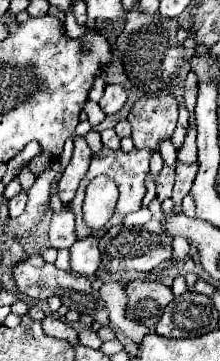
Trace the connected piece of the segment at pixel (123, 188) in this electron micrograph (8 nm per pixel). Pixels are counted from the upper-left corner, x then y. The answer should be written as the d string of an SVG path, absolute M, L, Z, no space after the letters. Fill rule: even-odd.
M104 147L100 153L96 153L96 155L92 157L90 169L88 169L88 173L84 175L84 179L80 181L80 187L78 187L76 197L74 197L72 203L68 205L68 209L72 209L72 211L76 213L76 235L78 235L78 239L88 237L88 235L102 237L110 227L122 225L122 219L124 219L128 213L138 211L138 209L142 207L142 197L144 197L144 193L146 193L146 183L144 183L144 181L146 181L146 175L148 175L148 163L150 163L150 157L152 157L152 151L146 151L146 149L142 149L142 151L140 151L140 149L132 149L130 153L124 153L124 151L110 151L110 149L106 149L106 147ZM102 173L114 179L114 183L118 185L119 198L116 204L116 211L114 211L114 217L106 223L106 227L100 229L100 231L92 231L92 229L86 227L86 223L82 223L82 197L84 197L84 185L90 183L92 177L102 175Z

